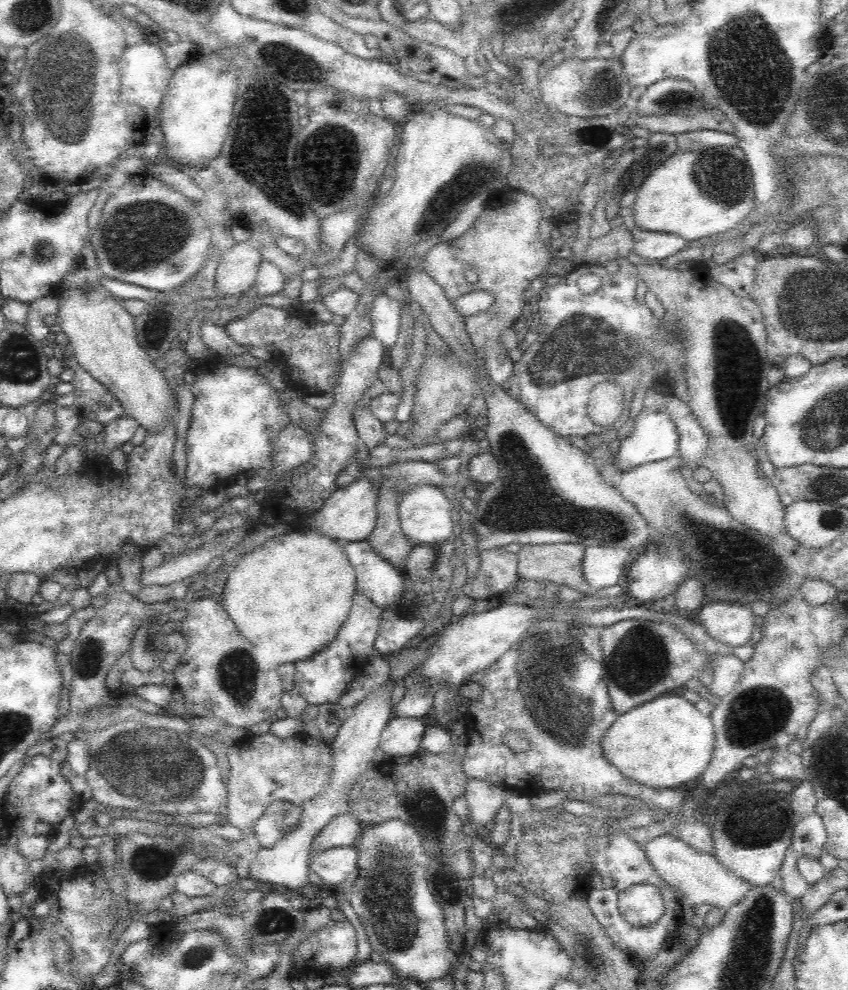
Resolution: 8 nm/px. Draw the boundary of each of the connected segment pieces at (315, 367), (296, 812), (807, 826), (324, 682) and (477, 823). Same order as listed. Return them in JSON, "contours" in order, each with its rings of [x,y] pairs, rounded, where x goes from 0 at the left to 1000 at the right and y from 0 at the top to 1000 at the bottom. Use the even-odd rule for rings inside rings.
{"contours":[[[[307,308],[300,311],[295,317],[285,318],[281,323],[271,325],[265,330],[271,341],[287,349],[314,353],[318,356],[320,364],[334,372],[338,392],[349,392],[361,399],[390,398],[396,389],[400,373],[400,337],[401,330],[392,327],[388,321],[380,323],[363,317],[342,317],[341,313],[323,311],[323,309]]],[[[322,809],[300,832],[300,843],[308,857],[318,858],[354,832],[357,817],[338,809]]],[[[961,821],[953,822],[938,833],[932,858],[942,866],[966,867],[974,848],[974,836],[968,825]]],[[[421,598],[416,602],[413,620],[396,639],[394,646],[370,663],[347,669],[348,690],[346,697],[349,701],[358,703],[364,712],[399,710],[406,697],[413,693],[413,689],[420,685],[425,676],[439,664],[450,617],[432,601]]],[[[554,787],[547,802],[554,817],[553,838],[571,841],[581,832],[585,822],[597,811],[596,799],[578,790]]]]}

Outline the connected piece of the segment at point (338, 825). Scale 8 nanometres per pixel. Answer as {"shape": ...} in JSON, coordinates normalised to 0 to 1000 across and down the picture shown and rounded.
{"shape":[[[417,819],[394,823],[368,851],[368,860],[380,860],[395,856],[419,855],[429,835]]]}

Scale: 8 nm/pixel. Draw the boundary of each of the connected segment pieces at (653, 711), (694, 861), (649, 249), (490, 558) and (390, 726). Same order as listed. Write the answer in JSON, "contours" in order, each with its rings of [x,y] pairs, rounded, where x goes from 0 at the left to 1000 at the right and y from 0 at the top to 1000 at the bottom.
{"contours":[[[[776,703],[774,707],[748,713],[745,717],[729,722],[710,743],[709,755],[715,768],[736,785],[771,797],[803,797],[823,788],[836,774],[842,758],[842,734],[837,723],[827,720],[820,710],[809,705]]],[[[791,843],[776,844],[767,851],[762,851],[759,860],[764,869],[770,873],[771,879],[783,888],[785,893],[800,897],[802,903],[814,913],[811,921],[818,920],[823,913],[836,913],[841,917],[849,916],[854,919],[873,913],[883,899],[889,896],[881,889],[873,887],[864,879],[856,877],[847,866],[834,861],[821,859],[821,857],[804,851]]],[[[744,210],[731,213],[730,224],[743,231],[743,236],[748,239],[746,261],[750,263],[778,265],[783,261],[795,261],[797,255],[809,251],[811,245],[797,236],[767,234],[752,230]]],[[[587,552],[578,556],[565,556],[567,570],[558,585],[551,584],[540,600],[550,600],[561,606],[590,603],[590,600],[604,592],[611,581],[610,561],[599,558],[597,553]]],[[[462,725],[448,740],[446,755],[460,767],[491,763],[501,737],[502,731],[496,725]]]]}

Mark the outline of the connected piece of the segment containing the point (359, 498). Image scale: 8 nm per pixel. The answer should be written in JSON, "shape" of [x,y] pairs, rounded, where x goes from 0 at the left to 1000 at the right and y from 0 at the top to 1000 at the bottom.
{"shape":[[[432,482],[421,483],[408,491],[397,493],[382,507],[380,513],[370,517],[371,524],[369,528],[362,533],[370,534],[370,536],[394,544],[397,547],[410,546],[422,547],[434,543],[434,540],[441,535],[445,528],[445,515],[446,509],[446,491],[440,490],[439,487]]]}

